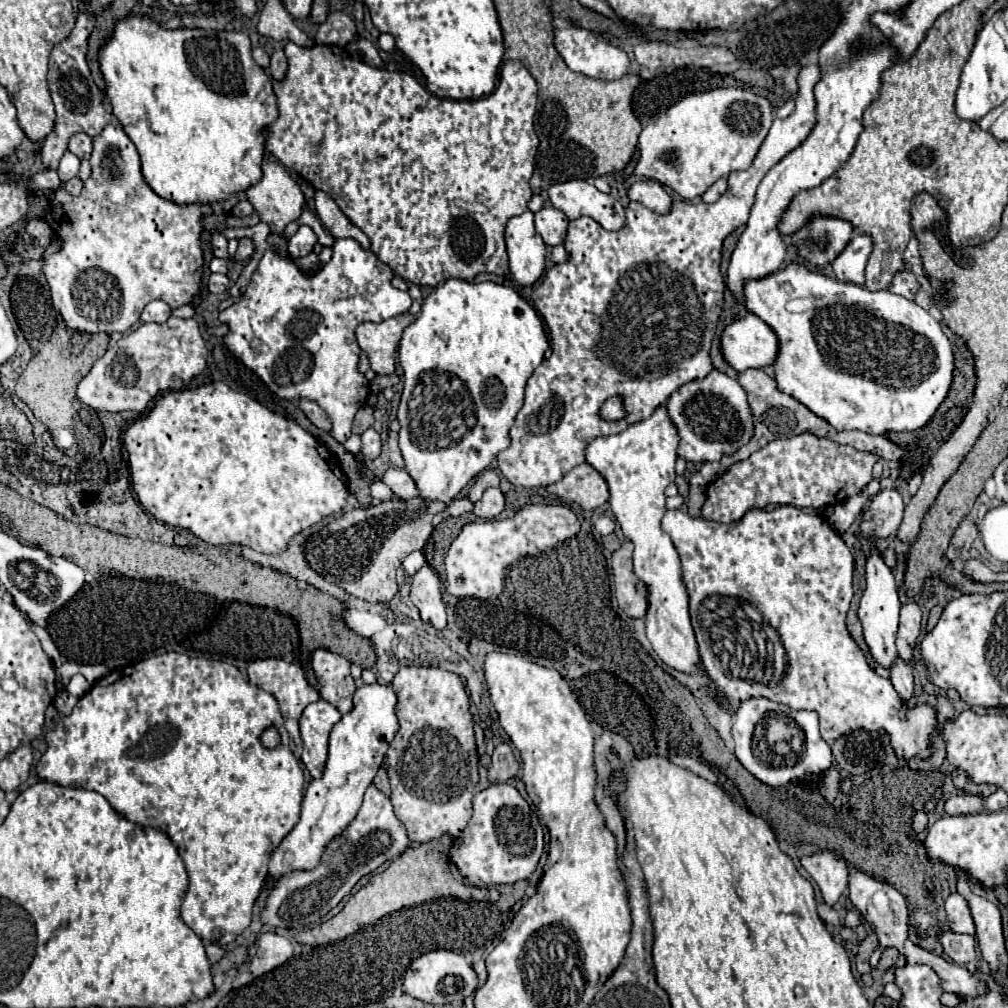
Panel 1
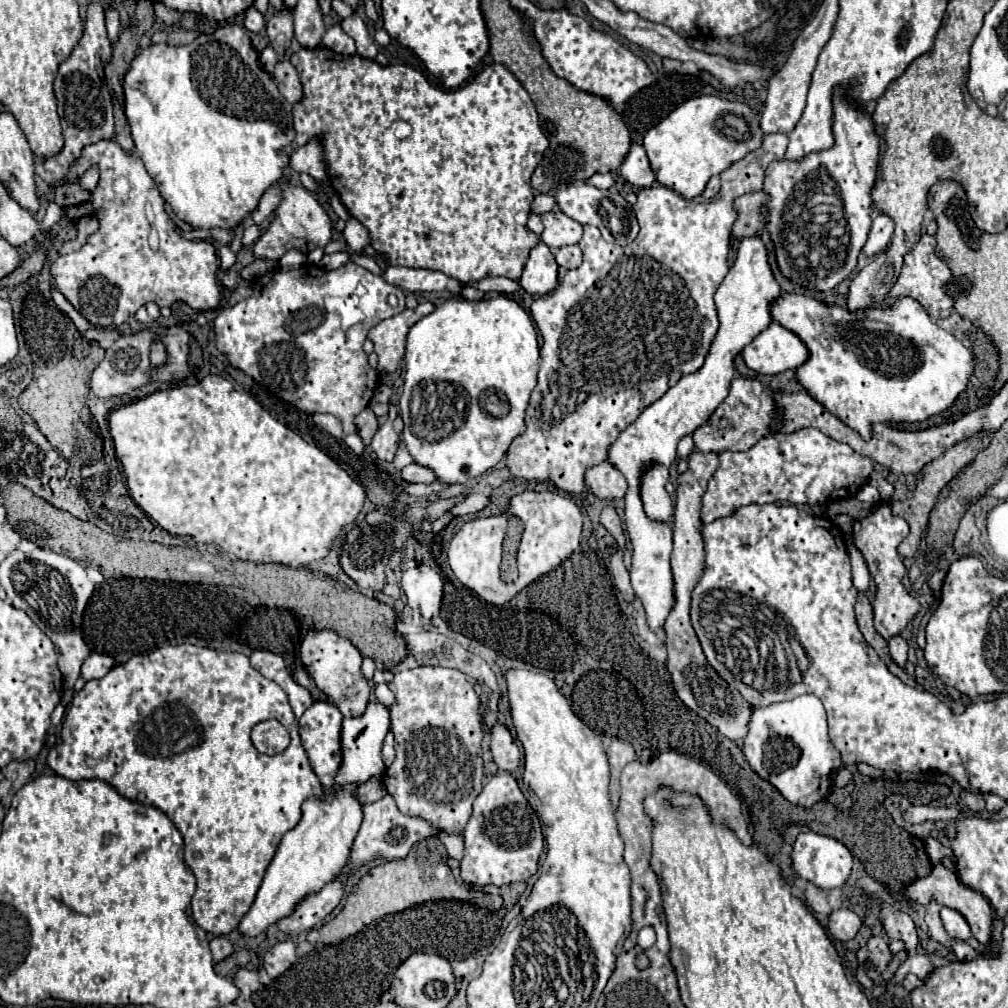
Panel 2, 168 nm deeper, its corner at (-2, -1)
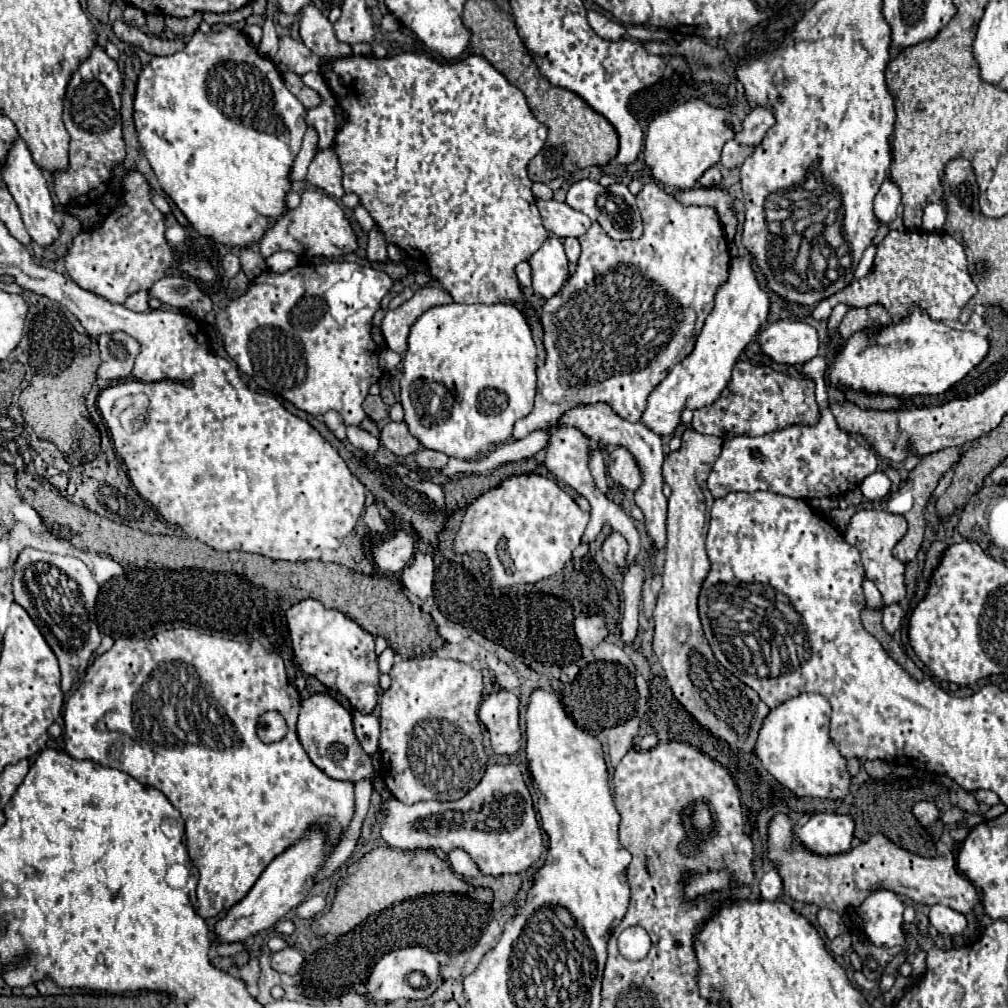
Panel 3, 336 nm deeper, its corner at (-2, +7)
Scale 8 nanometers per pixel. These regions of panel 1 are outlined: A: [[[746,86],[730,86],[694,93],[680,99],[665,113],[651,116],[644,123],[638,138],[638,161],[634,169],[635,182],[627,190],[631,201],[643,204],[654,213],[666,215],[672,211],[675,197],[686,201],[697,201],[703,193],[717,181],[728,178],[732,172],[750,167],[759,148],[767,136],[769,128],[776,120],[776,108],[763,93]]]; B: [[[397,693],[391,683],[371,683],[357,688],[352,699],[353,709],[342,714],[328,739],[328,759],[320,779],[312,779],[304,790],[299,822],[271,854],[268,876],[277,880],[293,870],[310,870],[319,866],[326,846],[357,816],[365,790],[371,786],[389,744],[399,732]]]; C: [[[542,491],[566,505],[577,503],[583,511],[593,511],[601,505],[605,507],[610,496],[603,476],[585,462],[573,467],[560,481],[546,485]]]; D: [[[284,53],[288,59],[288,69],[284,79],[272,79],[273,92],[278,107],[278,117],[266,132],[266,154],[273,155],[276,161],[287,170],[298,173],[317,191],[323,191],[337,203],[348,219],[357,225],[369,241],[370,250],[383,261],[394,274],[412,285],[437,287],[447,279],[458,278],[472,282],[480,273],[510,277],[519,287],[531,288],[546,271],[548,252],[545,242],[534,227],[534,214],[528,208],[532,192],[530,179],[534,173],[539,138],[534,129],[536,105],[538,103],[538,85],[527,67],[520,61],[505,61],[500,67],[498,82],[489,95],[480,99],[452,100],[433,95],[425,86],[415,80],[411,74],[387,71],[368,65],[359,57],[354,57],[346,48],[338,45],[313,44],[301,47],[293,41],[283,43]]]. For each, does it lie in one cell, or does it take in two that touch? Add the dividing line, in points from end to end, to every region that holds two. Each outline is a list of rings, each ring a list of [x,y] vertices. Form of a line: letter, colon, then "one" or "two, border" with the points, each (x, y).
A: two, border (637, 179), (644, 177), (657, 180), (675, 196)
B: one
C: one
D: two, border (527, 209), (513, 216), (505, 225), (503, 238), (507, 256), (508, 276)

